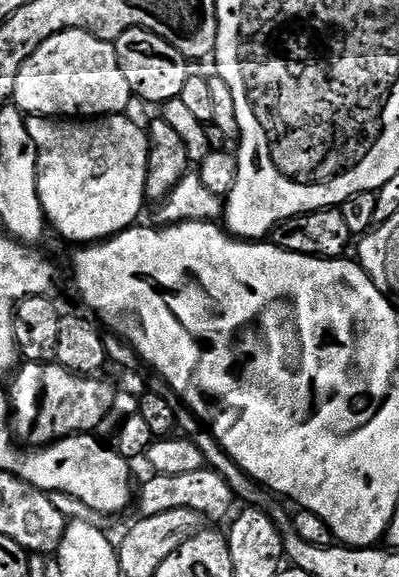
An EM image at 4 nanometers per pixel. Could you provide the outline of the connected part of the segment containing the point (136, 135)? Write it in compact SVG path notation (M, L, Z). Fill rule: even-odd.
M27 116L29 138L37 150L37 190L46 223L65 239L76 240L76 245L102 242L125 232L144 211L151 141L129 117Z

